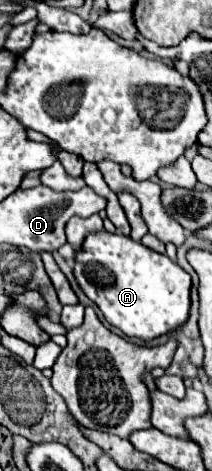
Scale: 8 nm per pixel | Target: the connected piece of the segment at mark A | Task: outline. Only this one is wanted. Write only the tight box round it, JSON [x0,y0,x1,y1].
[74,230,190,340]

